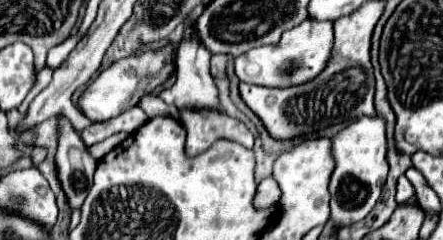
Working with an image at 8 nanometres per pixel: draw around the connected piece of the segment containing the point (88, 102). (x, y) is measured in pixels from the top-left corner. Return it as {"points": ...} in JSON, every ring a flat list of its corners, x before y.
{"points":[[164,48,160,52,144,52,140,56,130,56,114,62,110,68,102,70,94,82,86,86,82,96,78,98,80,112,90,122,104,122,108,118,114,118,122,114,124,110,138,104,140,96,146,92,154,92,156,86,160,86,172,72,172,54,170,48]]}

